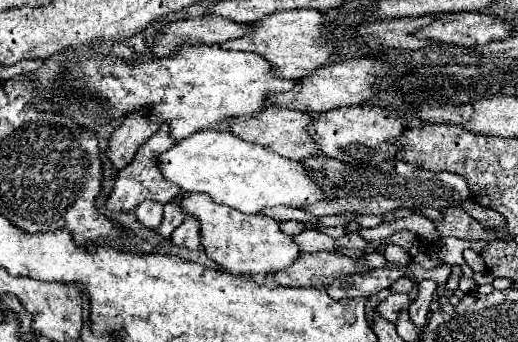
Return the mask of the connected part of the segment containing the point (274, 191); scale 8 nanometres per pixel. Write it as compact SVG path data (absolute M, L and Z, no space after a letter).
M196 131L190 137L174 143L156 159L160 173L168 183L178 185L182 191L208 193L216 203L228 205L242 213L260 213L262 209L276 205L302 207L306 203L330 199L330 193L320 189L310 179L308 169L302 163L282 159L262 145L242 141L228 131Z

